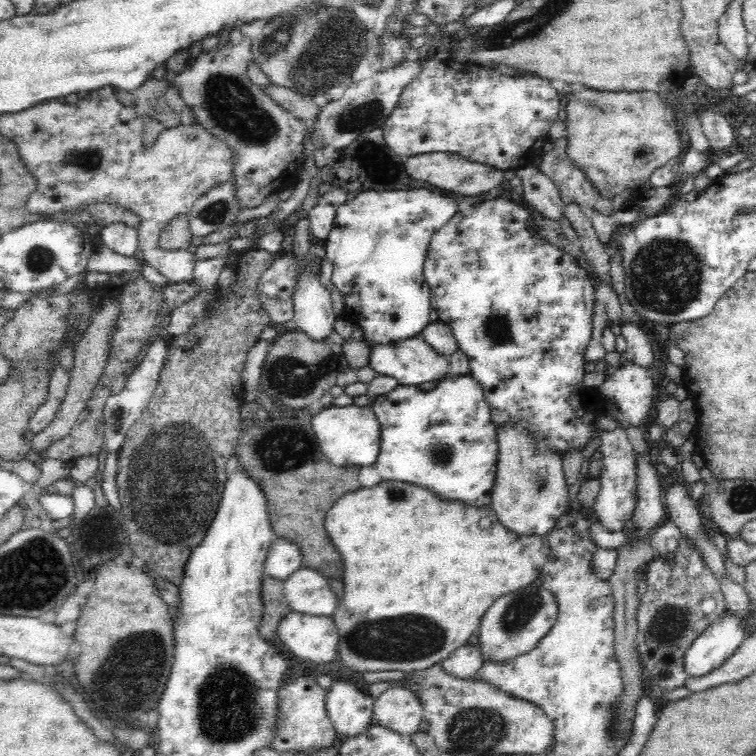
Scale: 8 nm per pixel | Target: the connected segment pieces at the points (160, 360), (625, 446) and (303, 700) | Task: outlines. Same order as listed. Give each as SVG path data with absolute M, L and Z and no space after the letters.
M155 337L140 357L138 366L127 375L128 382L124 390L120 394L110 395L107 398L103 413L105 418L105 438L108 453L119 452L120 448L124 446L129 428L142 416L149 400L154 396L154 392L156 392L160 380L160 372L162 372L164 362L168 359L168 344L168 339Z
M618 426L613 431L602 430L596 436L602 449L602 470L600 481L602 488L593 505L594 520L599 522L608 532L618 532L626 519L632 517L637 499L635 477L635 450L629 441L627 430Z
M300 676L282 684L282 692L277 692L277 727L273 728L273 738L269 740L272 750L312 754L338 746L340 738L326 710L326 692L314 676Z

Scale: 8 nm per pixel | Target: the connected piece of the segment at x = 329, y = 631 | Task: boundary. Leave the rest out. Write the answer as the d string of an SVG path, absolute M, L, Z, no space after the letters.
M290 610L280 618L275 633L284 648L302 660L328 662L334 659L338 651L338 629L329 617Z

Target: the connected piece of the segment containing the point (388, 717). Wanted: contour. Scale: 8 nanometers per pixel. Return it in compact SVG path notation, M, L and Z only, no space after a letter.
M395 684L374 702L374 720L401 735L413 735L423 719L421 701L408 689Z

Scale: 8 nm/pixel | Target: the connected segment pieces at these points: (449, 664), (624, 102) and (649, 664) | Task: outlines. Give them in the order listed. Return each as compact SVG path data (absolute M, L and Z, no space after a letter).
M464 645L447 656L441 664L447 674L461 680L471 680L484 662L478 645Z
M590 88L578 92L578 94L569 94L567 119L564 121L567 127L567 155L586 173L586 178L598 189L598 194L600 196L606 196L607 198L612 198L612 196L618 196L620 191L627 190L627 188L644 188L647 190L646 186L642 184L648 184L648 176L656 170L659 166L669 165L675 158L680 154L682 150L682 144L680 140L680 134L678 130L678 122L676 121L676 110L673 106L668 106L667 103L656 95L654 92L599 92Z
M681 533L682 540L678 540L678 548L674 548L672 556L665 558L656 554L652 561L648 562L646 570L646 591L640 595L639 608L637 610L637 653L639 661L644 668L648 668L652 680L656 682L656 690L680 688L684 686L688 678L684 667L684 654L691 644L709 627L711 622L717 620L727 609L726 597L722 593L721 580L707 567L699 548Z

